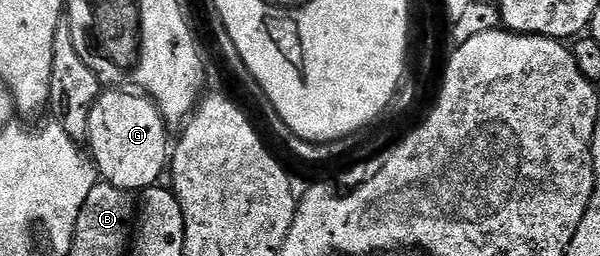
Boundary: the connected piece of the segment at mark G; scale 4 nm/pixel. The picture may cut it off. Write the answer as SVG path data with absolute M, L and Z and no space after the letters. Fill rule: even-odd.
M132 89L101 90L98 101L90 111L90 129L86 140L90 158L96 165L99 178L123 191L139 193L148 187L155 187L161 182L160 174L165 174L170 163L170 139L168 143L169 124L160 116L156 104L143 93Z

